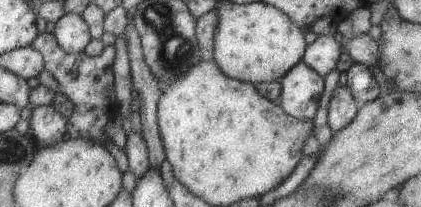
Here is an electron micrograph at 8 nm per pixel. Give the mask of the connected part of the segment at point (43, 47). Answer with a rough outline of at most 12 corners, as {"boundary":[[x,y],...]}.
{"boundary":[[46,31],[32,42],[73,104],[66,137],[102,144],[121,173],[104,134],[114,106],[114,47],[65,53]]}

